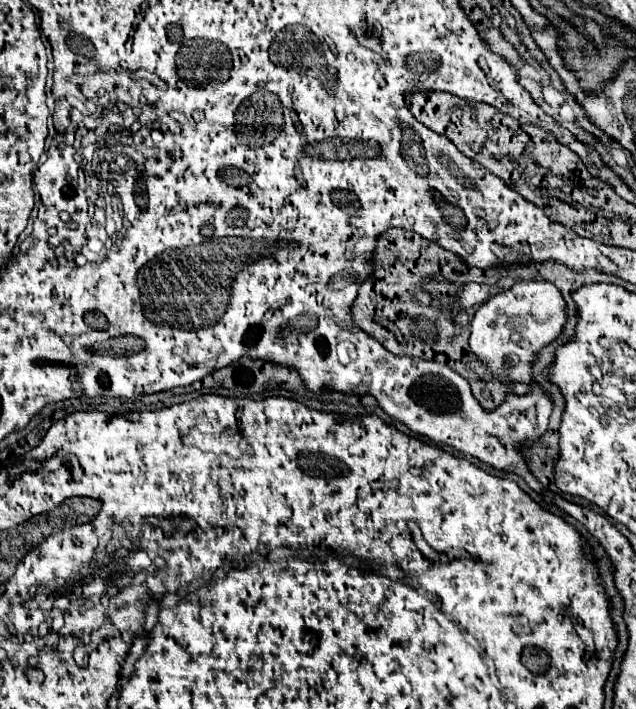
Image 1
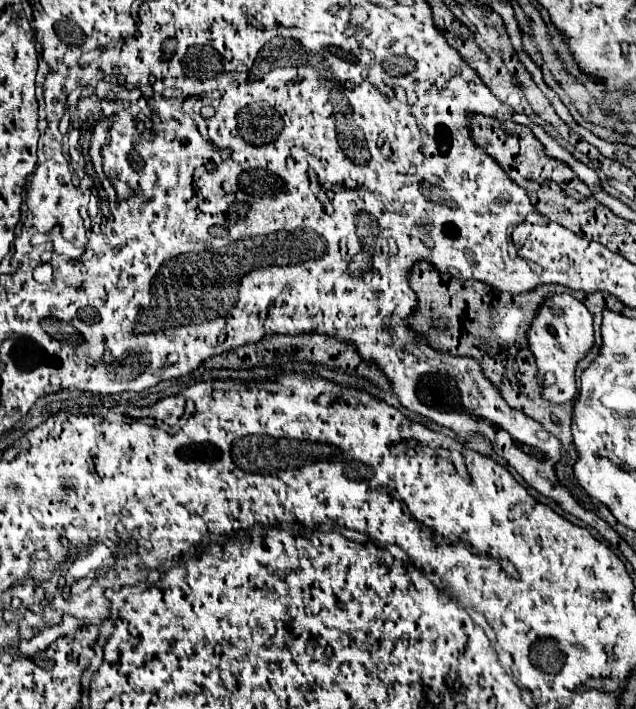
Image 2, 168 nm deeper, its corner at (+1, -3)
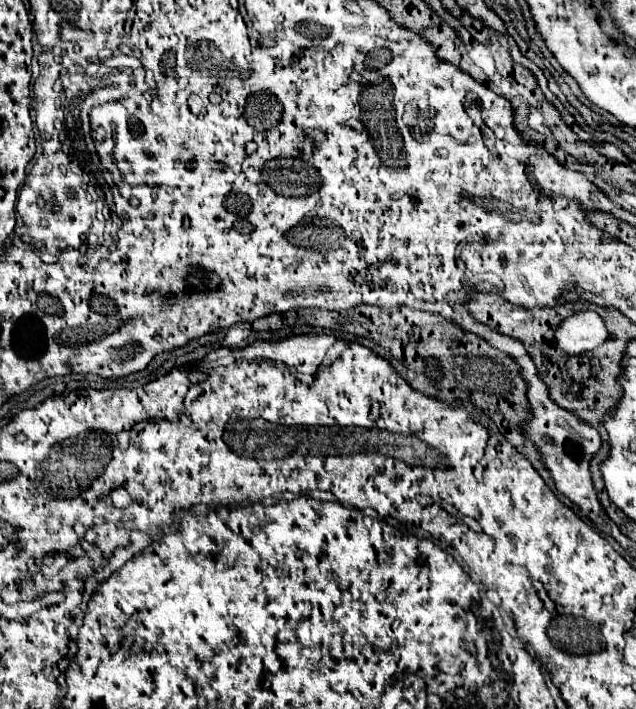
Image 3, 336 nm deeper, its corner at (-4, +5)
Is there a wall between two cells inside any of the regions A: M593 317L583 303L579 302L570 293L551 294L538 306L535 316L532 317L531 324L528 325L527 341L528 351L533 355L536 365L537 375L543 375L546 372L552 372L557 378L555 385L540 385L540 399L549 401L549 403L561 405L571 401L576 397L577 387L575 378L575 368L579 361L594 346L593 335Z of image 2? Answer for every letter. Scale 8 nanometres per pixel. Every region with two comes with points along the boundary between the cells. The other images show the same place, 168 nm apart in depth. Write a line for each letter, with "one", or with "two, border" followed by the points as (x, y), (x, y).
A: one

